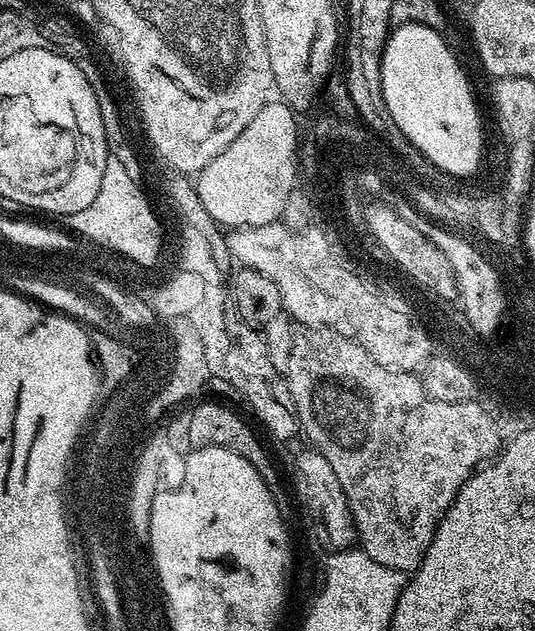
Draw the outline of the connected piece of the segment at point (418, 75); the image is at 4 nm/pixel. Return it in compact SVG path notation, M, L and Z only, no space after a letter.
M406 24L397 26L388 35L388 42L385 44L384 56L381 60L381 92L384 96L386 108L390 116L393 117L394 124L403 134L403 141L412 145L411 148L415 153L420 154L430 164L434 164L442 172L446 172L453 180L468 178L480 166L480 157L484 154L484 126L480 123L481 107L472 105L472 98L467 97L467 83L470 81L469 75L464 75L464 70L460 67L458 59L452 55L452 50L448 47L448 42L443 38L443 33L434 28L426 28L422 24Z

